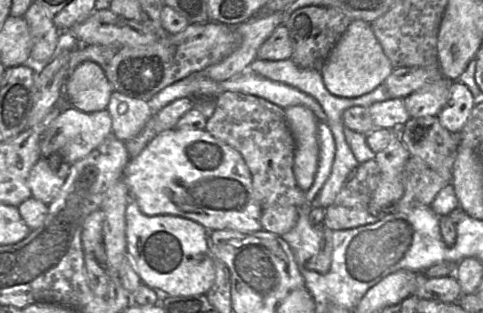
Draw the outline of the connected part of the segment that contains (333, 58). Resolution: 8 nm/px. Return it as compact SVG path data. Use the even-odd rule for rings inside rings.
M351 20L320 69L327 90L343 98L359 97L382 85L393 71L370 23Z

